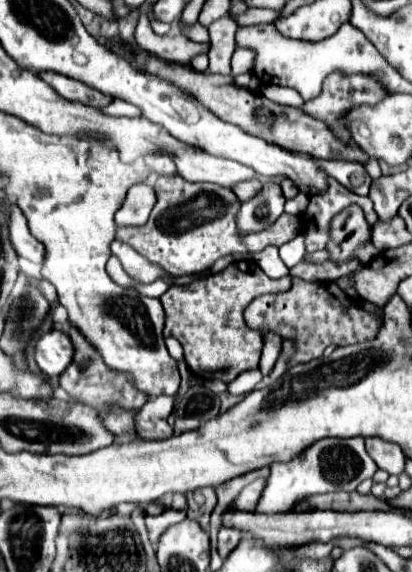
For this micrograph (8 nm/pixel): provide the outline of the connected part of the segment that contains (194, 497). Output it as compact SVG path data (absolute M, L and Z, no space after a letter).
M205 487L205 489L197 489L197 491L191 491L185 495L187 497L187 503L189 503L189 509L187 509L187 517L195 519L195 517L201 517L199 523L203 529L209 527L209 515L213 511L213 507L217 505L217 497L215 497L215 491L211 487Z

